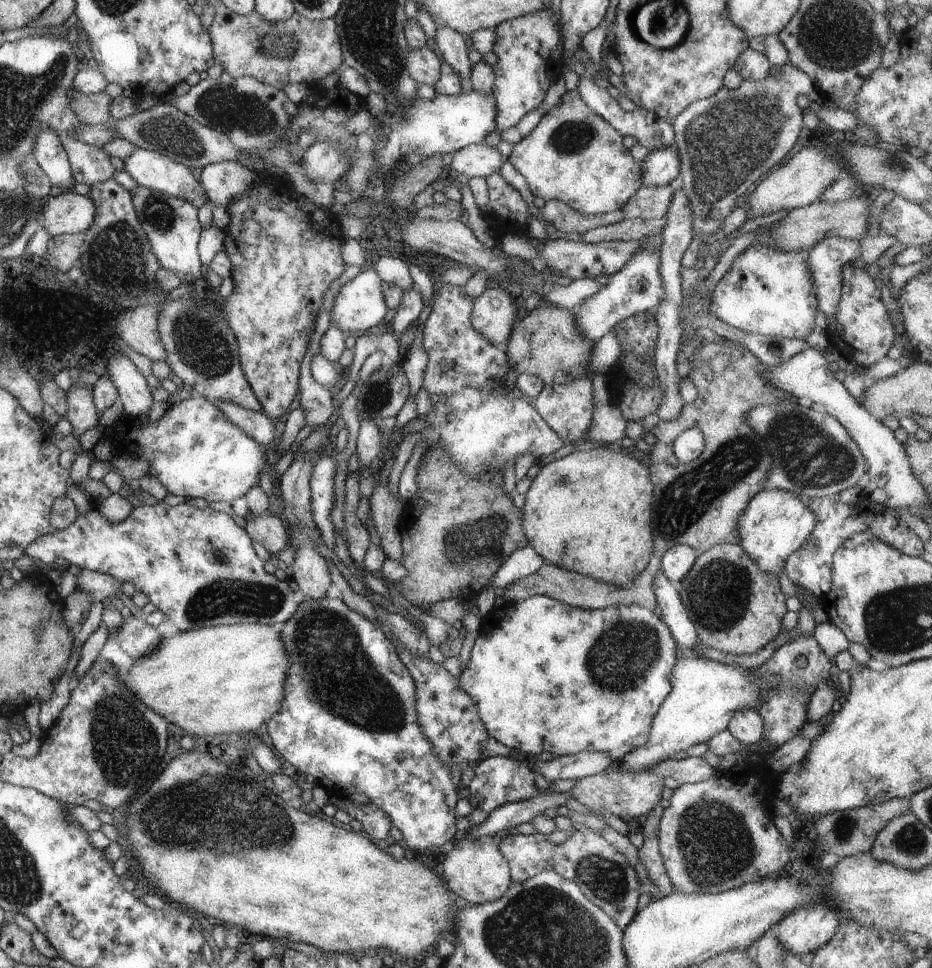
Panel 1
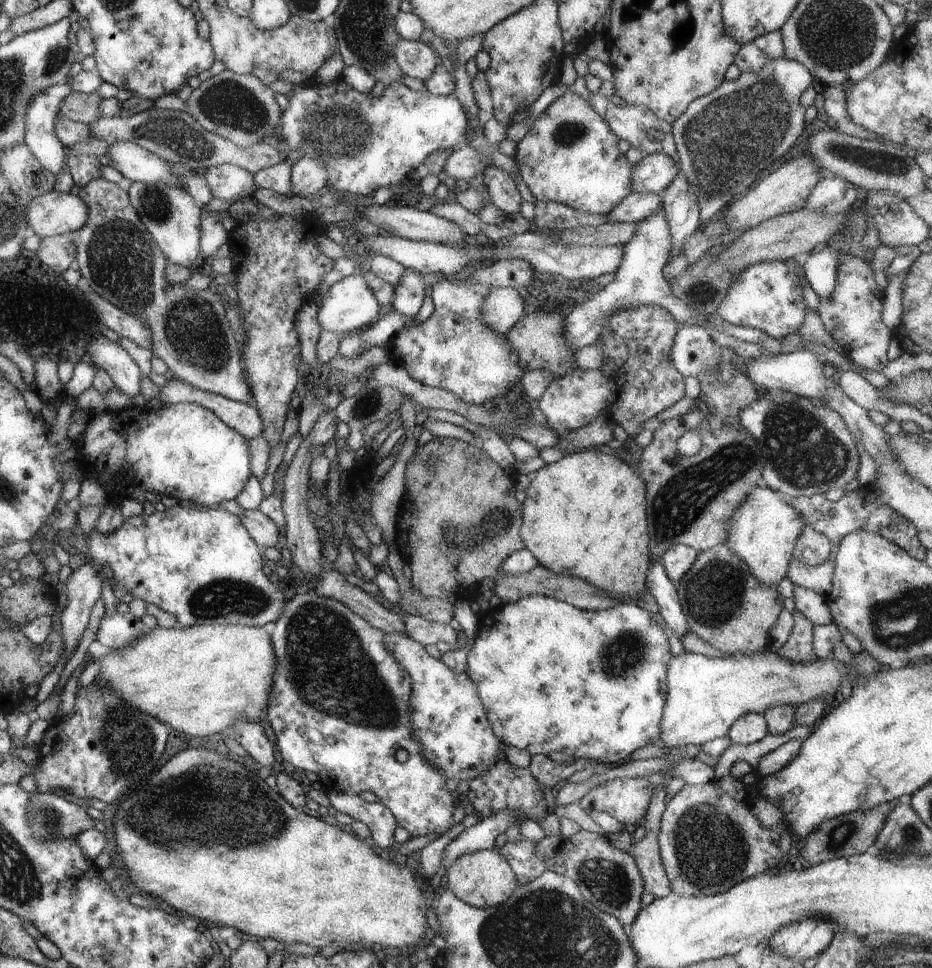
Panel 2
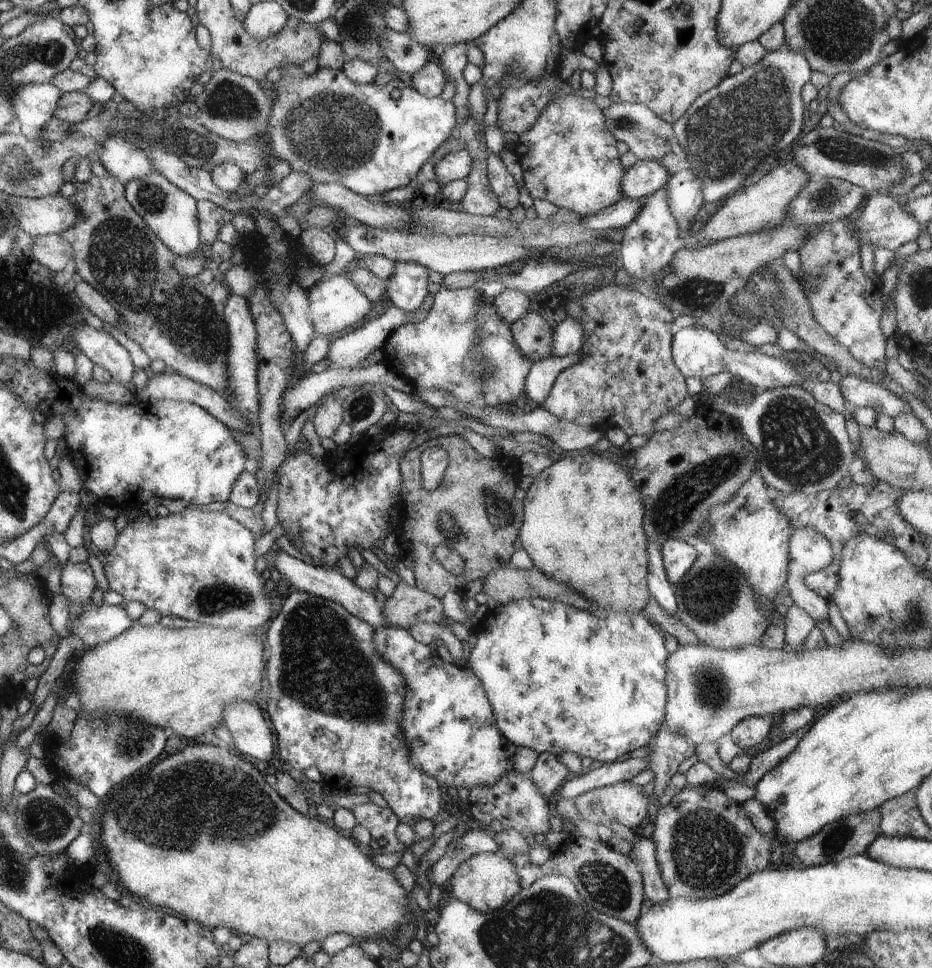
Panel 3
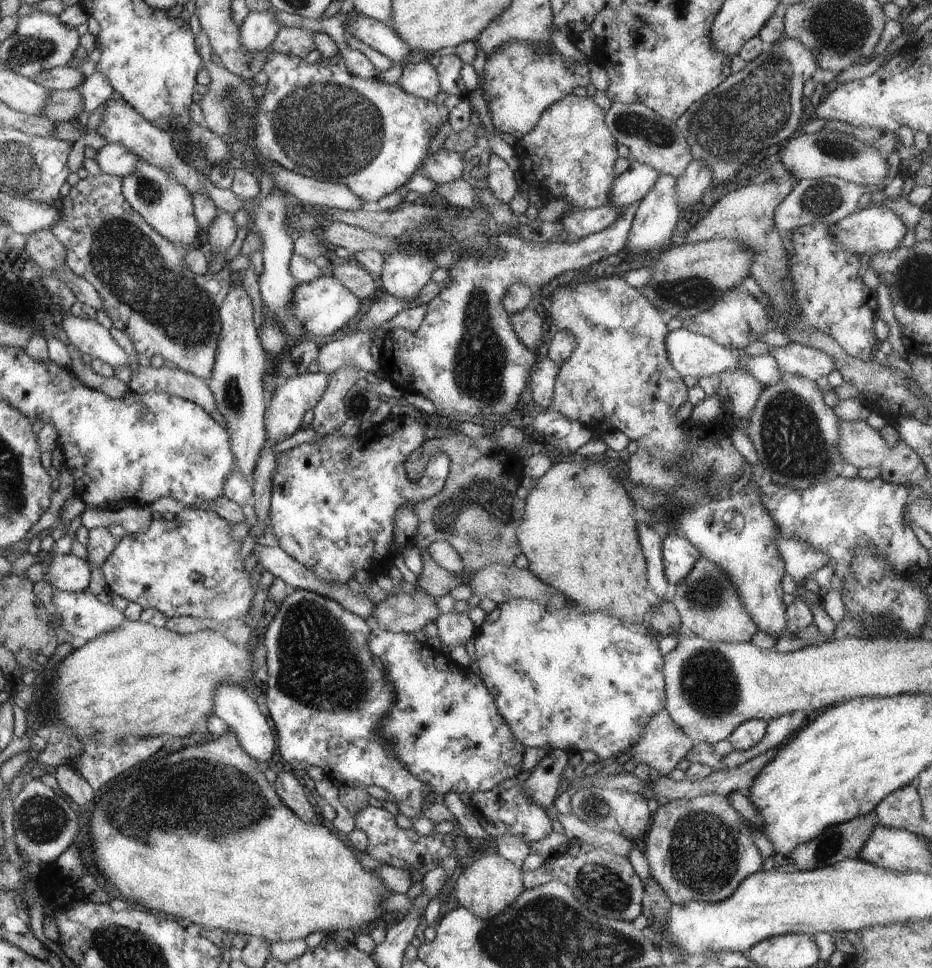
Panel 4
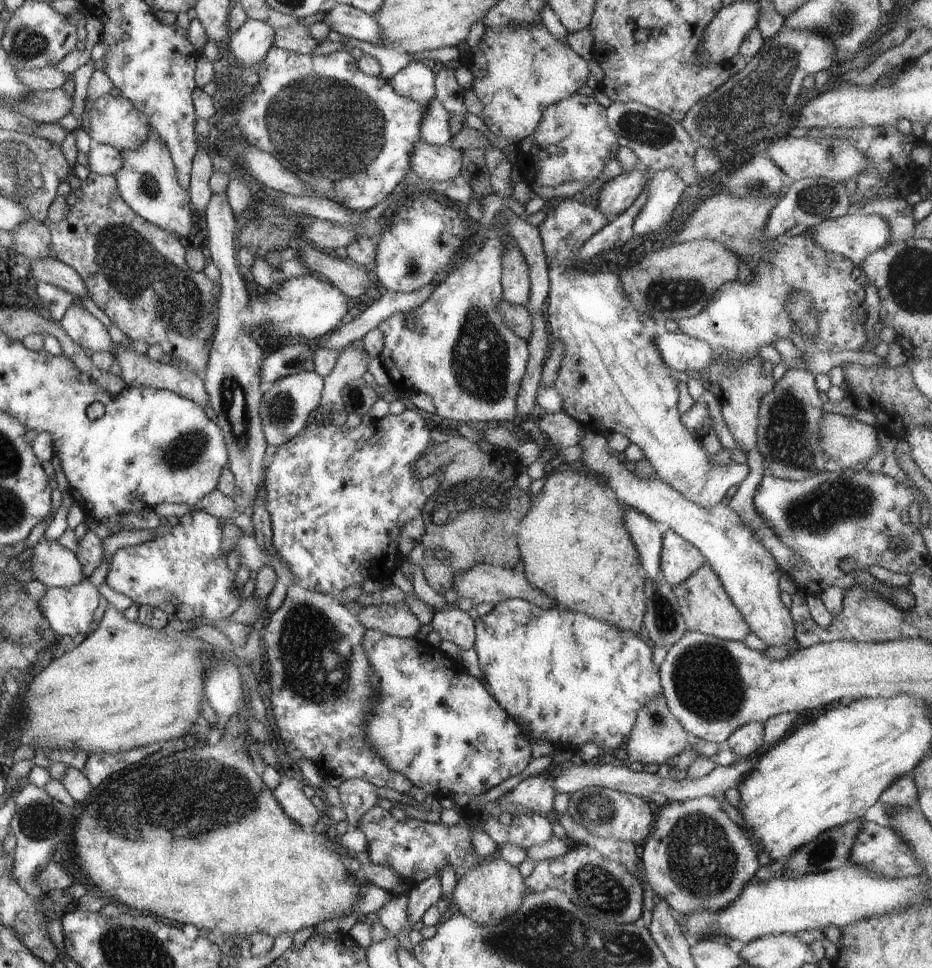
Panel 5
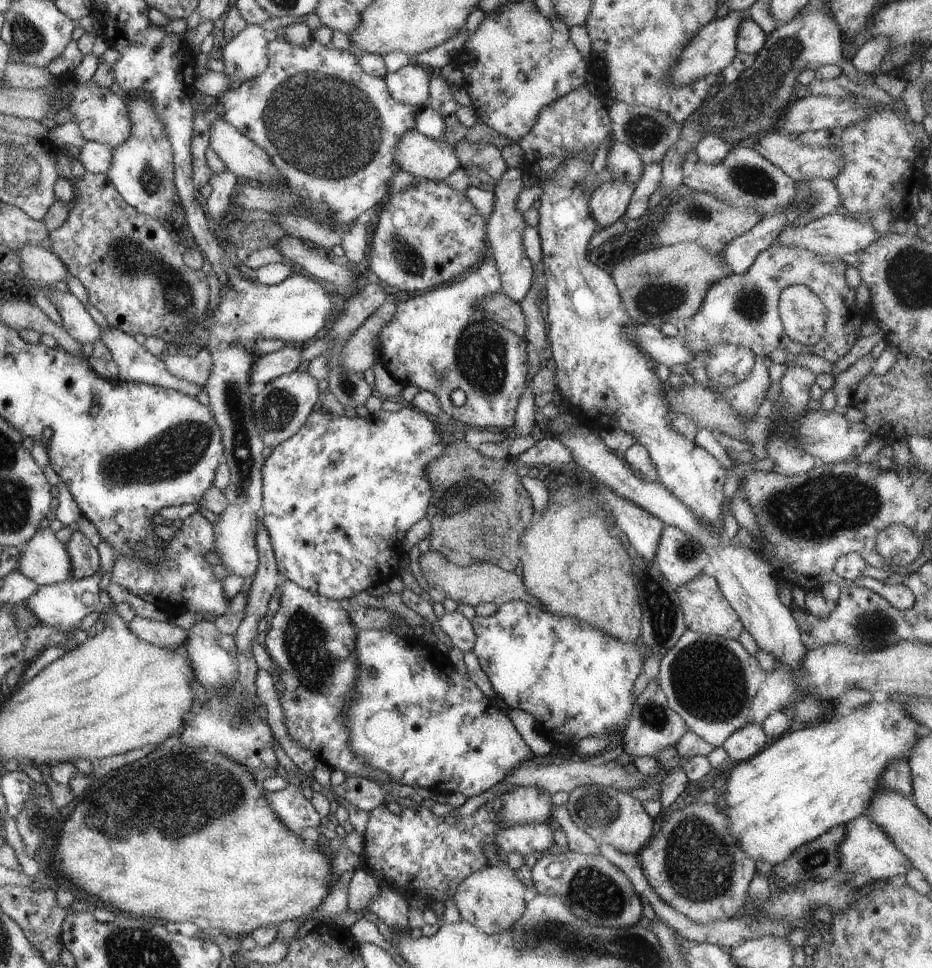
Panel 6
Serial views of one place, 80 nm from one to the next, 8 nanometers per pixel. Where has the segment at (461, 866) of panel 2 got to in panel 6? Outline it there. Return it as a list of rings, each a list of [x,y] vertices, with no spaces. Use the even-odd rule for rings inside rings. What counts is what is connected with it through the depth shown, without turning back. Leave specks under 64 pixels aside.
[[[506,862],[498,866],[487,864],[473,872],[458,886],[453,900],[456,903],[461,920],[470,923],[487,935],[503,933],[522,916],[529,898],[529,889],[516,877],[514,869]]]

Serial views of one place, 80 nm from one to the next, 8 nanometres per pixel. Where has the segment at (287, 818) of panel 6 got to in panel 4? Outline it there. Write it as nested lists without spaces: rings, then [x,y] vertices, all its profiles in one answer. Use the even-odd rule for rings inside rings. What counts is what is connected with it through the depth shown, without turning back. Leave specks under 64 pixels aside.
[[[278,773],[274,784],[283,803],[304,822],[310,822],[316,816],[318,807],[312,804],[311,798],[306,797],[305,788],[292,774]]]

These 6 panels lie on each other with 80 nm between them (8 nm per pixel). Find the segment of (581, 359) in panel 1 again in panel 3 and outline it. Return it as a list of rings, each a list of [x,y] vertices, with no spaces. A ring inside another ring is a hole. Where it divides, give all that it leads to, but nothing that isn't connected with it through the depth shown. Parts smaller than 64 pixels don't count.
[[[530,312],[526,316],[516,320],[510,326],[512,338],[516,346],[522,350],[522,354],[534,364],[546,356],[554,356],[554,330],[536,312]]]

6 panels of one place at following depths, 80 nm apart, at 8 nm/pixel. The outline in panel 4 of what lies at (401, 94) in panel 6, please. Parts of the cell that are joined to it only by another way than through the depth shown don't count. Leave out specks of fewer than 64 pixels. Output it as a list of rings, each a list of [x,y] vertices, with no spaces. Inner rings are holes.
[[[428,60],[405,64],[397,84],[408,94],[429,101],[441,92],[437,70]]]

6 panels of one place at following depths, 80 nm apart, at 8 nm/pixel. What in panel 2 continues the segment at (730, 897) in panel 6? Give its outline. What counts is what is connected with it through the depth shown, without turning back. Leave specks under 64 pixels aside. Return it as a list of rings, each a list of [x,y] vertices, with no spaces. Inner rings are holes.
[[[714,780],[700,785],[685,784],[666,804],[660,820],[658,843],[672,893],[680,896],[718,895],[778,866],[782,856],[779,843],[781,836],[778,830],[766,828],[760,823],[758,816],[751,812],[751,801],[752,798],[741,801],[731,798]]]

